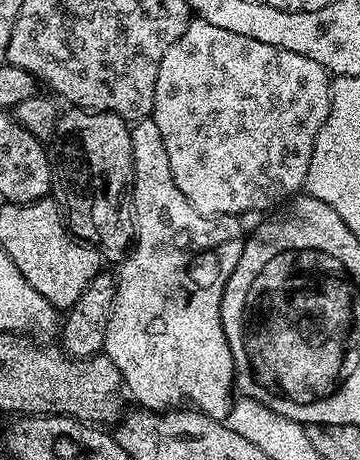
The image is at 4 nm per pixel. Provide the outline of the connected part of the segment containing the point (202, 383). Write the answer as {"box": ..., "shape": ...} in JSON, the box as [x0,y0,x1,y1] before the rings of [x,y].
{"box":[102,116,246,422],"shape":[[[151,116],[135,122],[131,130],[134,248],[123,258],[124,266],[116,277],[114,311],[110,311],[102,353],[110,359],[110,363],[114,363],[114,367],[118,367],[123,388],[132,392],[139,408],[172,411],[188,406],[216,421],[227,422],[228,416],[234,412],[232,393],[236,368],[226,331],[222,327],[220,304],[226,283],[234,267],[238,267],[246,235],[240,226],[239,216],[207,217],[190,207],[190,199],[178,191],[178,183],[174,183],[174,175],[170,175],[170,159],[166,159],[162,134]]]}

